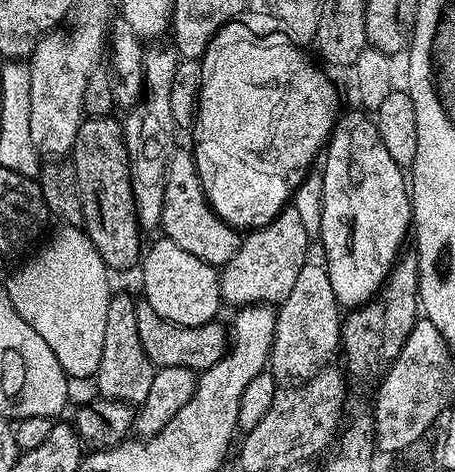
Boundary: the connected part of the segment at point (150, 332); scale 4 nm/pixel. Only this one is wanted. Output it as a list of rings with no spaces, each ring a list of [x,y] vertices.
[[[143,299],[136,301],[138,315],[138,339],[142,339],[142,347],[153,365],[166,367],[186,367],[193,371],[203,371],[214,367],[218,359],[222,359],[230,348],[230,333],[227,328],[220,326],[219,320],[211,321],[198,327],[186,327],[178,323],[170,323],[150,307]]]

